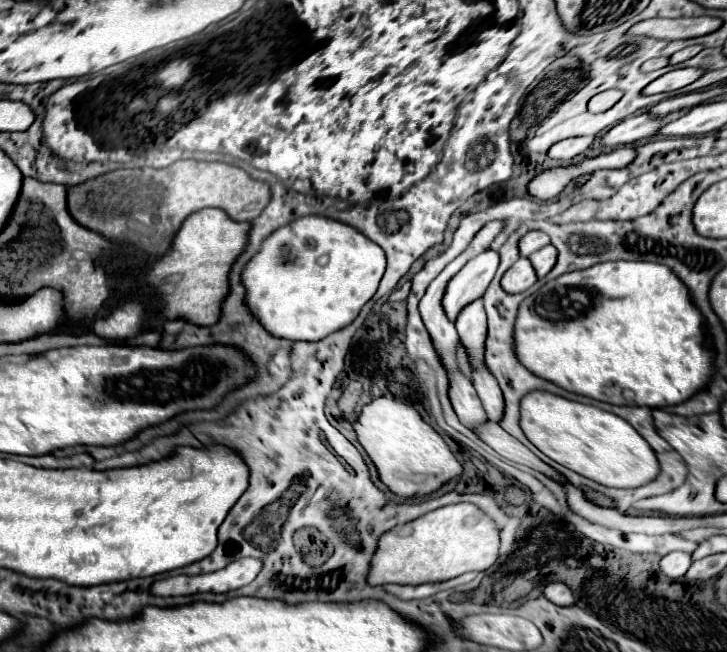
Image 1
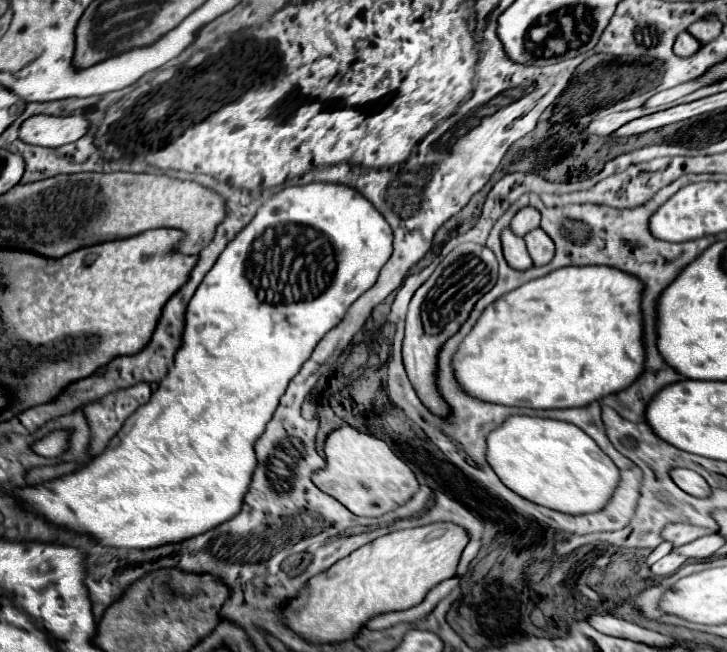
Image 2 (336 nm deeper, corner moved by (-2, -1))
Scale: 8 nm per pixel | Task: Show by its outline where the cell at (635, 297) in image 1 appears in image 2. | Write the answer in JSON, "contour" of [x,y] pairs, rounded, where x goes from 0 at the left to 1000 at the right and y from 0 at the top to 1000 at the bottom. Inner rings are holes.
{"contour":[[[779,408],[729,429],[707,448],[696,448],[663,479],[655,500],[622,546],[624,580],[635,601],[649,610],[735,629],[806,623],[853,601],[883,571],[886,540],[883,494],[878,494],[878,448],[883,448],[878,429],[847,411]]]}

